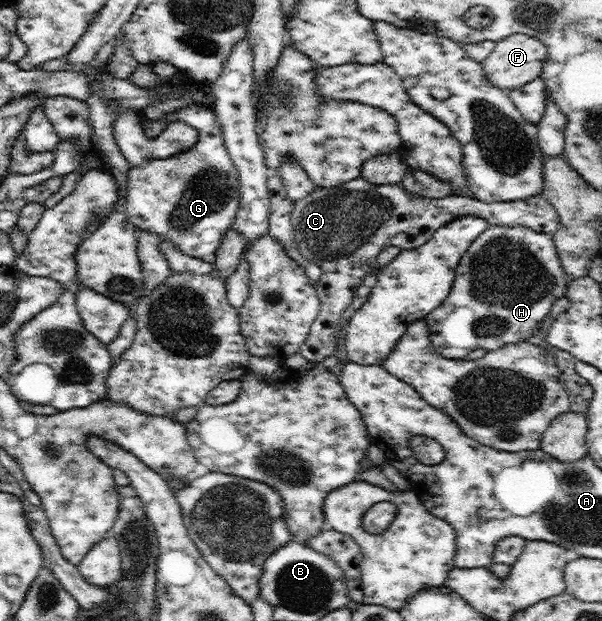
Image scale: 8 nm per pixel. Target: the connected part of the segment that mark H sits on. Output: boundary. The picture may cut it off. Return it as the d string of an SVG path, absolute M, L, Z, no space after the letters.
M491 226L487 227L481 234L471 243L467 252L461 256L459 264L455 270L455 278L449 295L443 300L433 312L429 315L425 315L425 324L427 324L427 330L429 330L429 338L431 340L432 348L436 352L447 359L466 359L467 355L479 348L487 351L498 350L507 344L516 344L521 340L527 340L529 337L535 335L537 330L543 328L543 317L551 311L551 305L555 303L555 299L565 295L567 293L567 283L571 281L571 276L565 274L563 266L561 266L561 260L557 256L557 248L555 248L555 242L553 242L552 235L543 234L543 232L535 232L531 228L524 226L513 226L511 228L503 226Z

